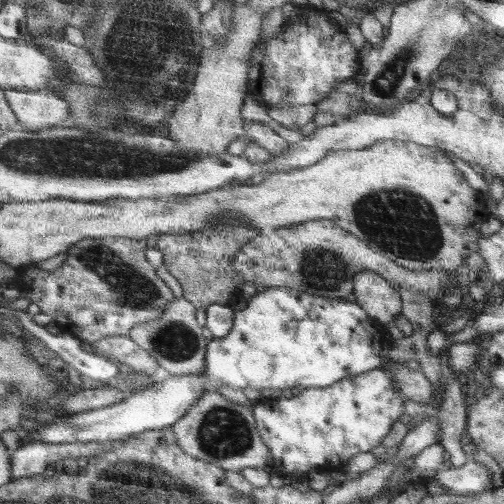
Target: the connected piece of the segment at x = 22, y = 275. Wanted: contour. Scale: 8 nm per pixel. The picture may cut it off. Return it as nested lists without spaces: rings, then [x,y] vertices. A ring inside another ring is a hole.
[[[116,237],[84,239],[72,246],[68,251],[68,258],[54,271],[47,271],[38,267],[37,263],[27,264],[18,269],[18,275],[10,282],[11,286],[19,287],[30,295],[32,302],[48,316],[52,316],[61,332],[71,332],[86,343],[98,343],[109,336],[124,336],[137,324],[157,319],[164,307],[174,300],[170,288],[164,280],[154,272],[154,266],[146,262],[144,250],[147,240],[136,242],[136,239]],[[96,316],[102,316],[98,321]]]

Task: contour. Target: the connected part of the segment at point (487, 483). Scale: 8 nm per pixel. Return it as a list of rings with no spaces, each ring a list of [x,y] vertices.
[[[470,459],[460,467],[443,467],[431,480],[442,485],[449,494],[471,495],[489,490],[492,486],[492,476],[487,468]]]

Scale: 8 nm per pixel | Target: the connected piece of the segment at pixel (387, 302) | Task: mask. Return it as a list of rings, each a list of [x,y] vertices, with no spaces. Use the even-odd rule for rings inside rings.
[[[367,268],[357,272],[352,278],[355,302],[361,305],[370,316],[379,320],[380,326],[395,321],[395,316],[401,313],[404,302],[401,293],[383,275],[369,271]]]

